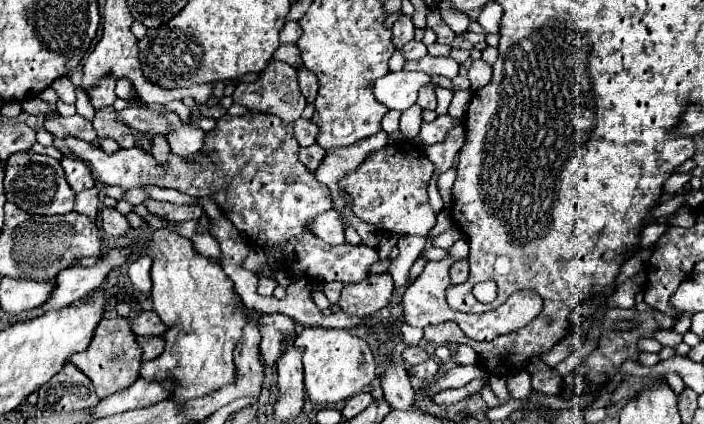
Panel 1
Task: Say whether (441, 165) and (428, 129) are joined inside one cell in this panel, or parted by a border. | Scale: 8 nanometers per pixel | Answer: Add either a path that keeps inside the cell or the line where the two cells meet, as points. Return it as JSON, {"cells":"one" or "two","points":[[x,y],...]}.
{"cells":"two","points":[[426,147],[442,142],[446,138],[446,135],[449,133],[449,130],[453,128],[453,126],[457,125],[459,119]]}

